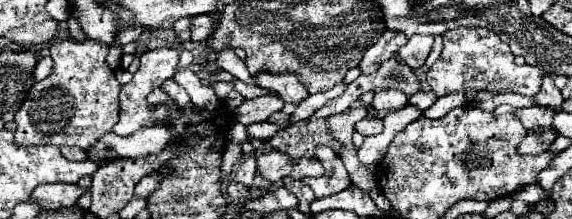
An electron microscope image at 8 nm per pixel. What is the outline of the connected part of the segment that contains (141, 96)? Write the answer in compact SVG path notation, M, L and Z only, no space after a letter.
M163 47L163 49L155 49L155 51L147 51L140 56L140 65L137 73L133 75L131 83L123 85L121 89L121 115L119 115L119 123L113 127L115 135L127 137L135 131L139 131L141 127L155 127L157 125L157 117L153 115L151 105L147 103L147 95L163 85L163 81L173 79L175 71L177 71L177 63L179 63L179 53L175 49Z

